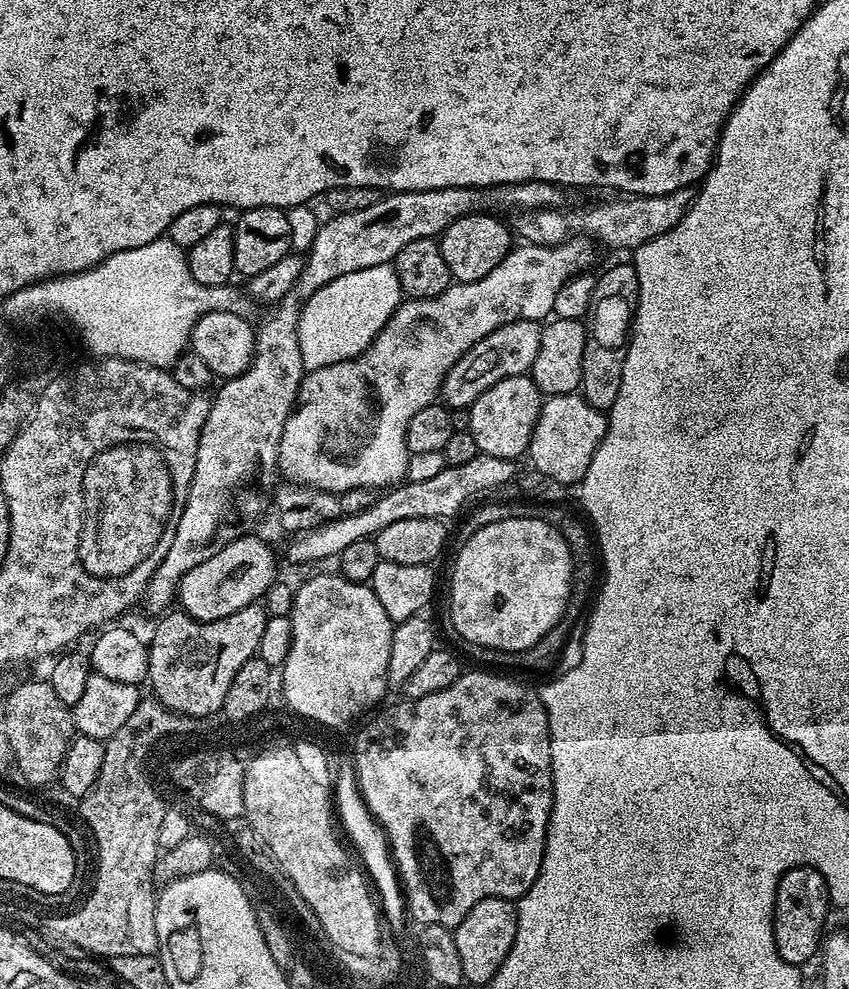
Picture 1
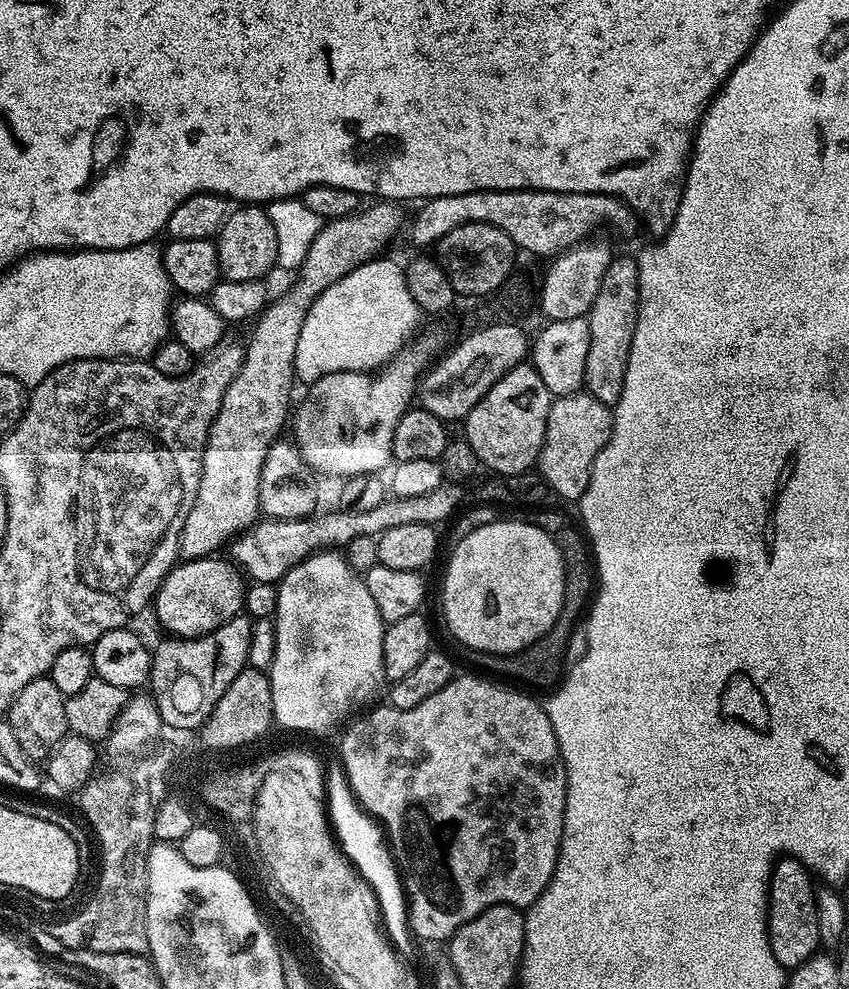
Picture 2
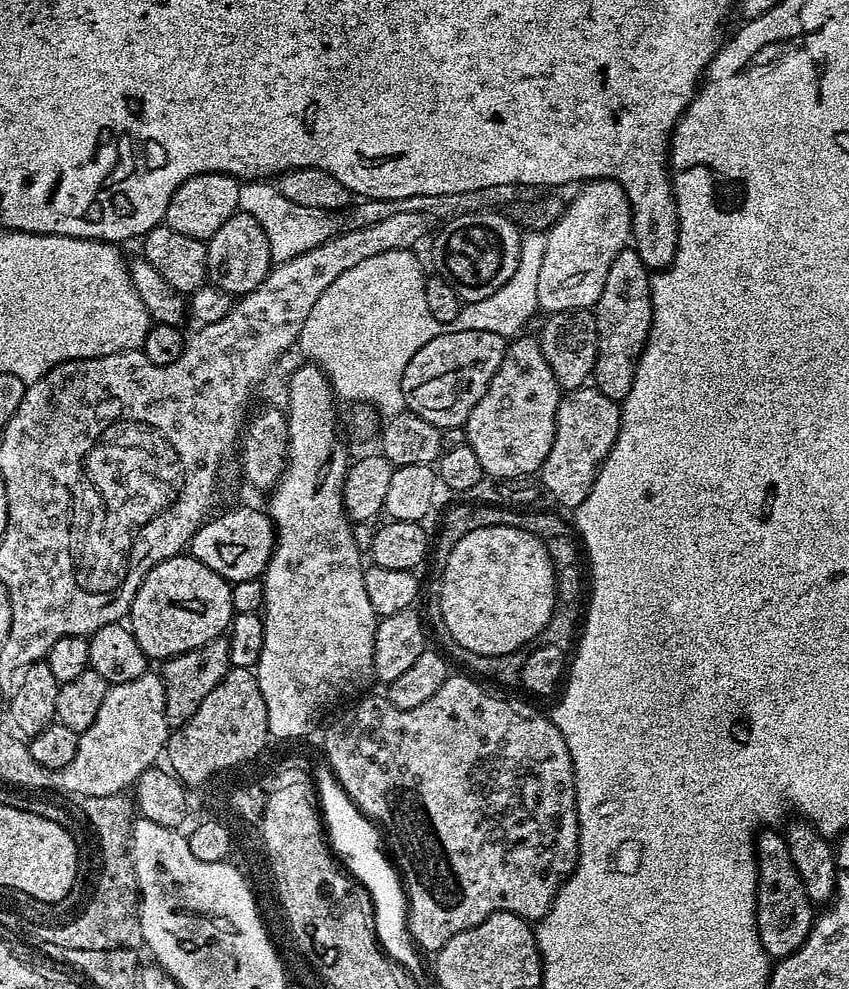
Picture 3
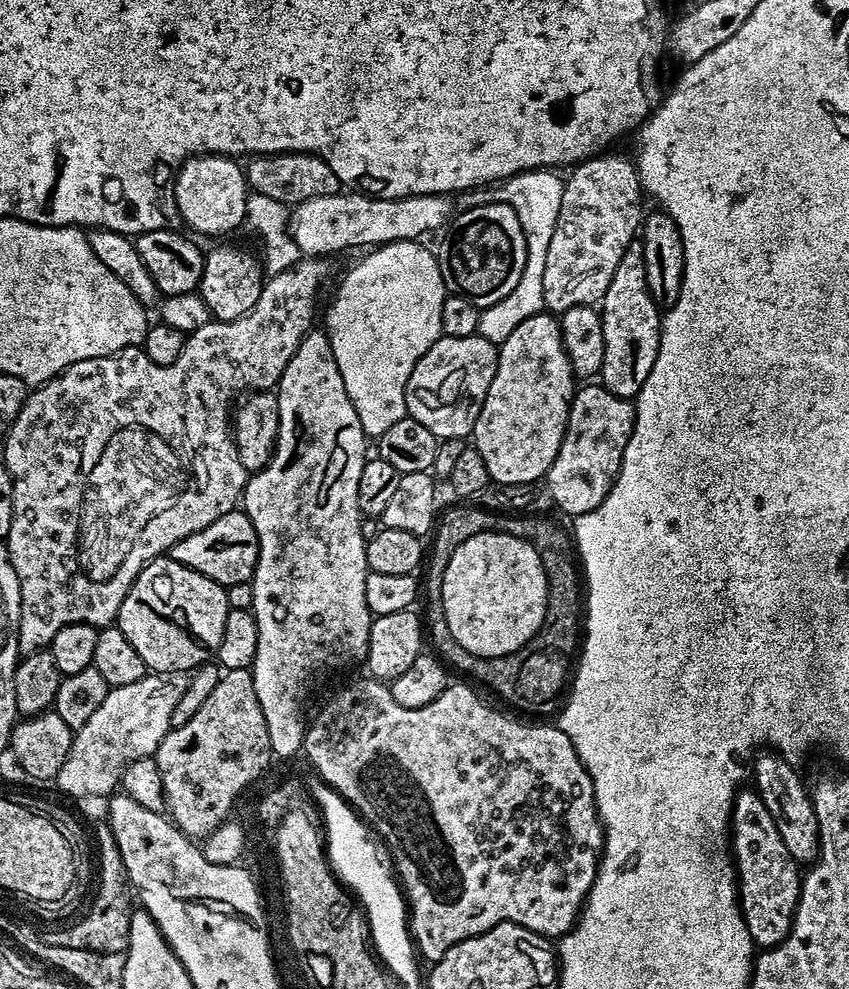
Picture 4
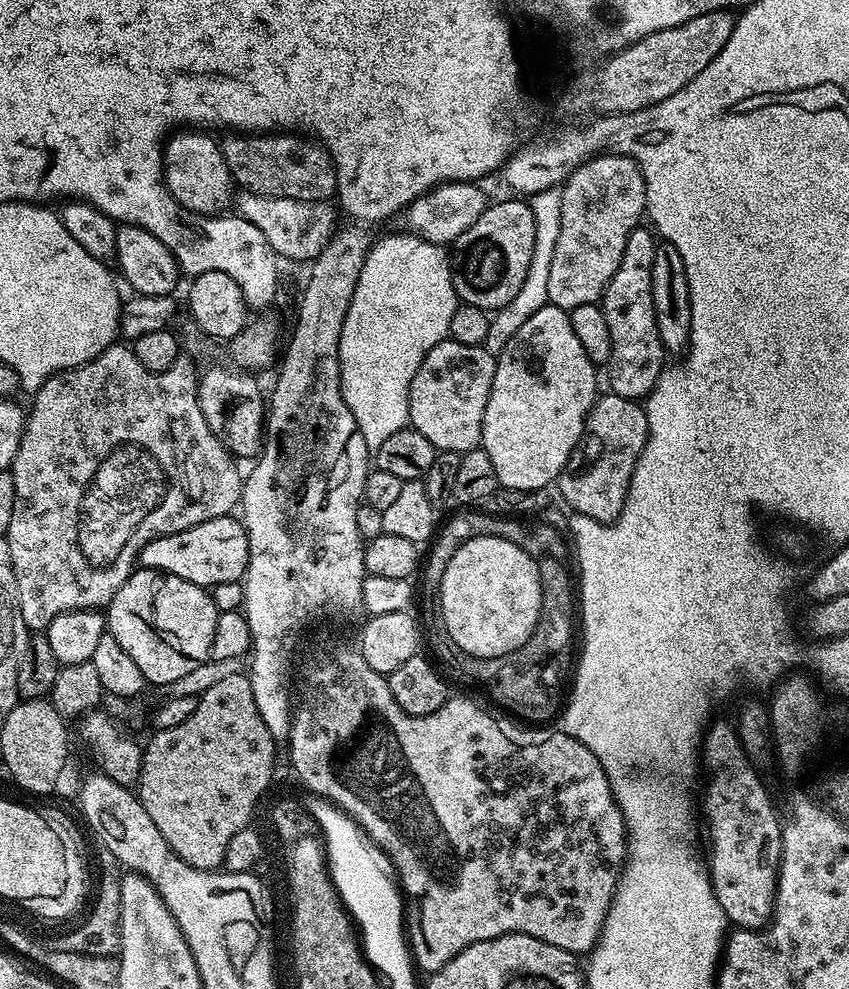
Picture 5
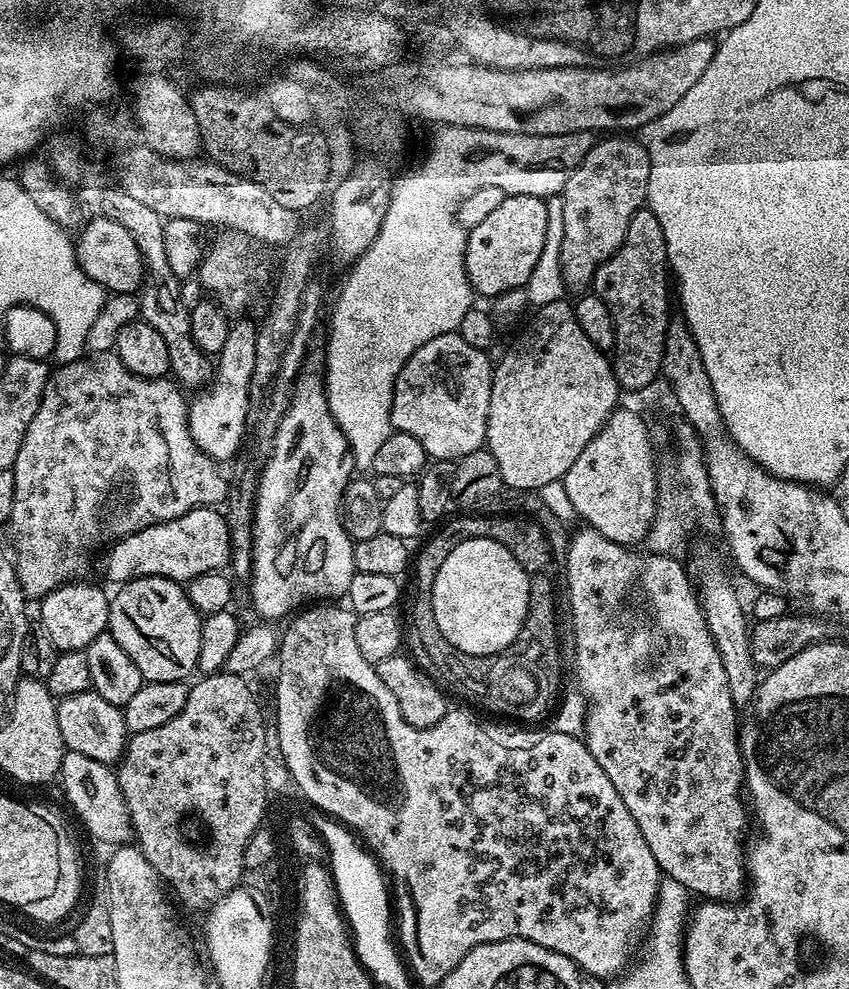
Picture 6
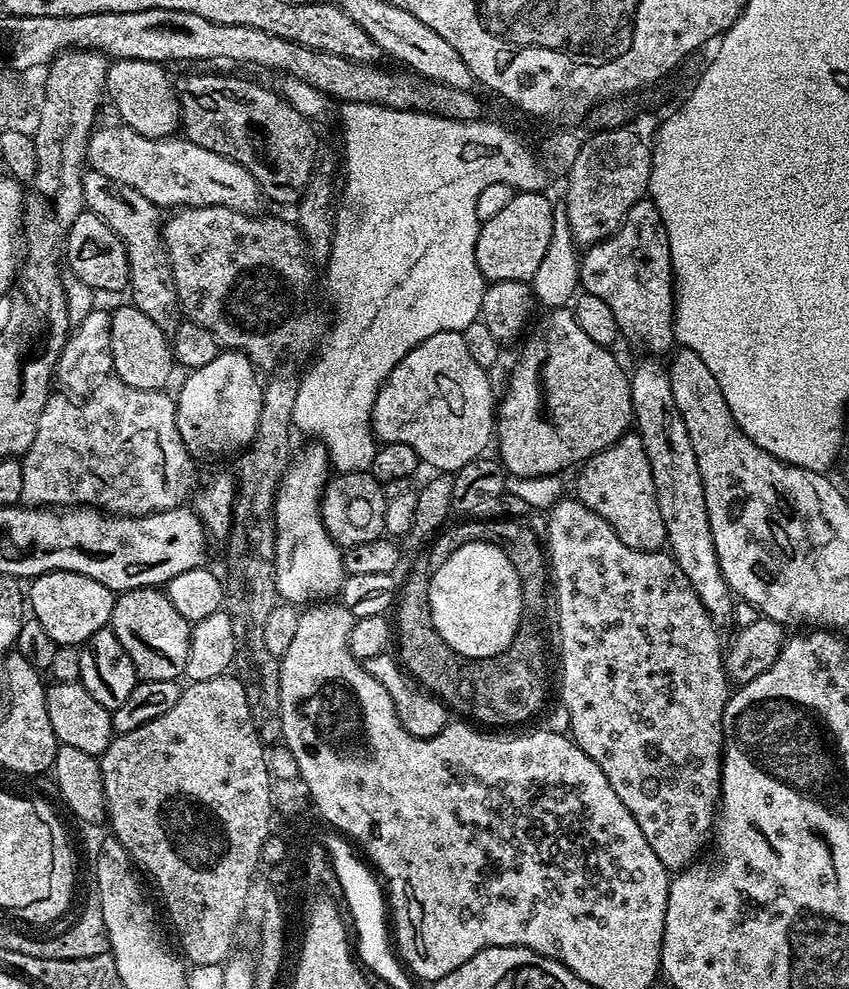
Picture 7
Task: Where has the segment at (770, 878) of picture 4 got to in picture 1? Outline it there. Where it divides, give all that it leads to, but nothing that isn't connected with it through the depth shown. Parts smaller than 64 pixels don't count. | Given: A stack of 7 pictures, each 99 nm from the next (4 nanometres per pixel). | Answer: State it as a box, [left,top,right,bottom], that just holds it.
[774,868,830,966]

